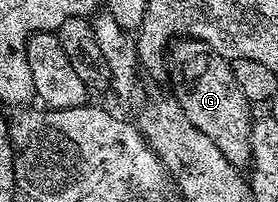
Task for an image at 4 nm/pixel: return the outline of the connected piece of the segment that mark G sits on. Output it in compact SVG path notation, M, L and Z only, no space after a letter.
M188 37L178 38L167 51L167 79L173 82L174 89L172 90L187 120L211 137L223 156L232 160L240 151L243 153L249 151L249 141L253 133L253 123L251 118L249 119L251 100L243 94L241 86L228 70L221 71L220 62L209 63L209 59L211 60L211 52L206 43Z

